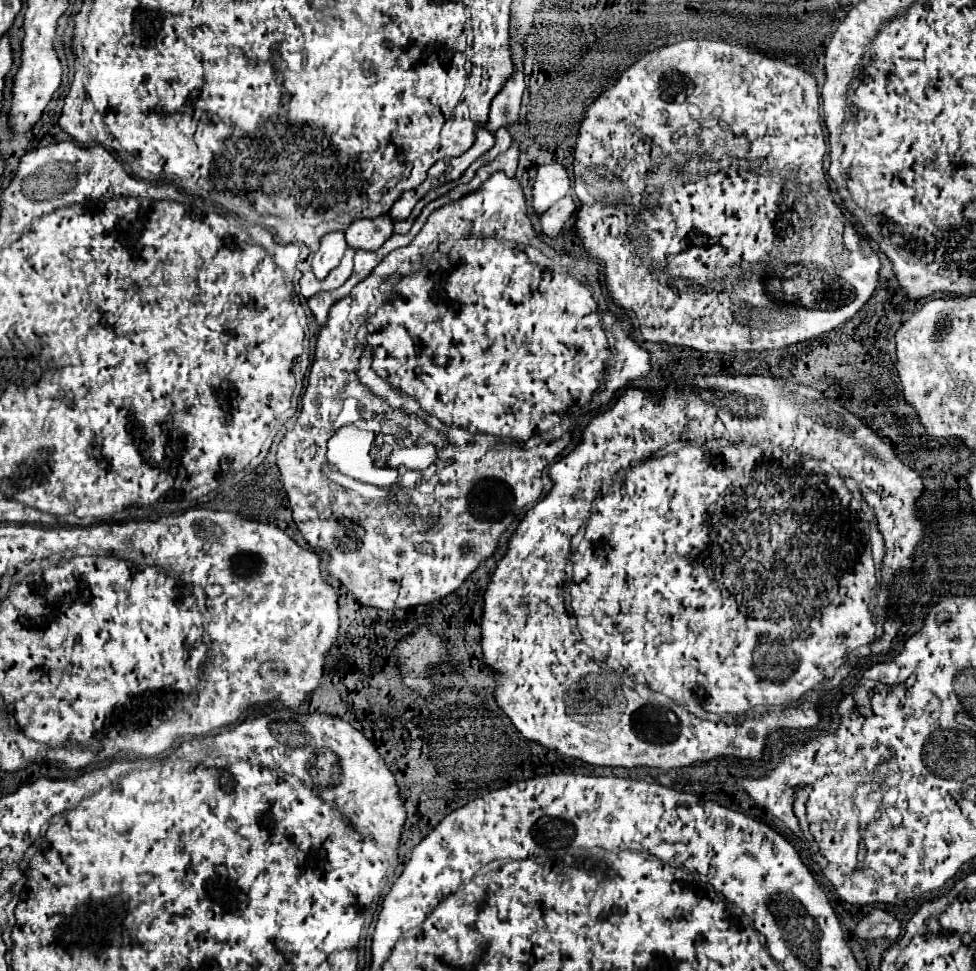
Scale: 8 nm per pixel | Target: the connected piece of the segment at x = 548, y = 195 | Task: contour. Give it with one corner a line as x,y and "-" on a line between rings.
558,162
538,168
538,178
532,188
532,206
538,214
546,212
554,202
568,194
570,176
566,168

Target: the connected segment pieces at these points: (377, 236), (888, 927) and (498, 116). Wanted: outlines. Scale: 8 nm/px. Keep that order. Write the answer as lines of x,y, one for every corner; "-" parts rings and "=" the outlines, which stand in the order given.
382,214
376,218
358,218
346,230
346,242
350,248
366,248
378,250
392,232
392,218
390,214
=
872,910
866,918
862,918
856,926
856,938
872,942
874,938
884,938
886,942
896,942
900,936
900,922
884,912
884,910
=
522,68
514,70
514,72
504,82
506,86
502,86
502,92
498,92
498,96
494,96
494,100
492,100
490,120
488,120
488,128
492,132
496,132
504,124
512,124
512,122
518,120
520,98
522,98
522,92
524,92
526,84
524,84

